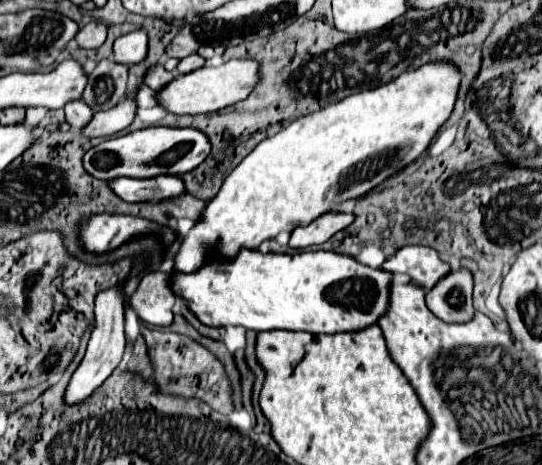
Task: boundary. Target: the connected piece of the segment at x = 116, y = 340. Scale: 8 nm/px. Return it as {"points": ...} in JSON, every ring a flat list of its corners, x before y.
{"points":[[115,285,113,289,101,291,95,299,95,325,91,331,91,339,87,345,87,353,81,361,81,365,77,367,77,371,73,373,67,391,63,395,65,405,79,405,81,401,85,401,87,397,93,395,93,391,97,387,103,385,103,381,113,373,113,369,119,367,121,357,123,357,123,349,125,349,125,333,123,333,123,291,119,285]]}

